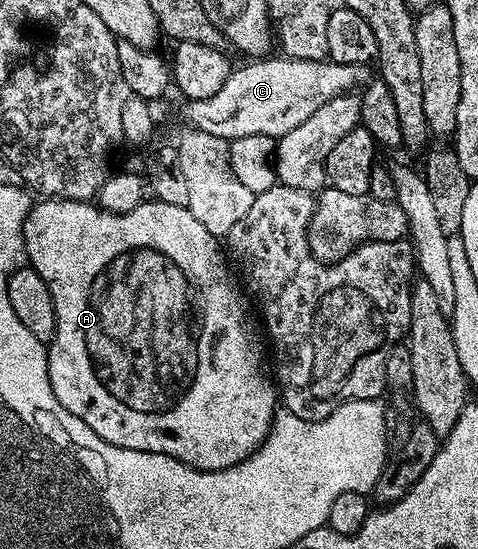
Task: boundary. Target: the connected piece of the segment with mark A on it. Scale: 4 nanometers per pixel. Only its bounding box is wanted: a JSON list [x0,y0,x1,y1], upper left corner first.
[22,197,280,471]

